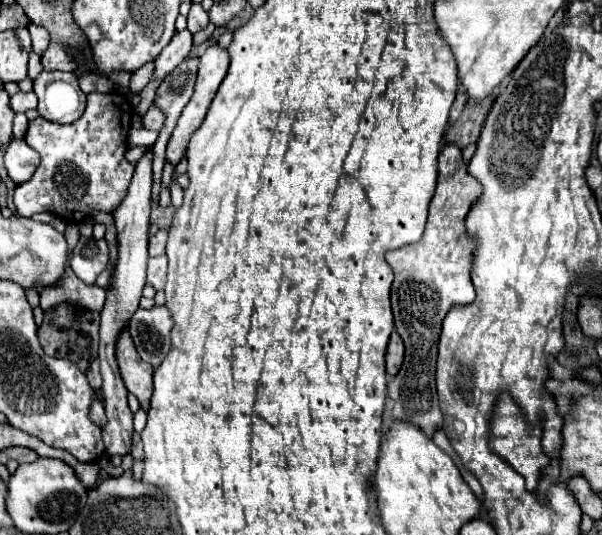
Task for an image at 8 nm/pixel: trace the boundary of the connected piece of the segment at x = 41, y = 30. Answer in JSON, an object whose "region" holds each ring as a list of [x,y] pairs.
{"region":[[[30,23],[27,28],[30,31],[30,37],[32,37],[32,49],[34,49],[34,53],[42,55],[48,49],[48,45],[50,45],[48,31],[44,27],[37,26],[34,23]]]}

